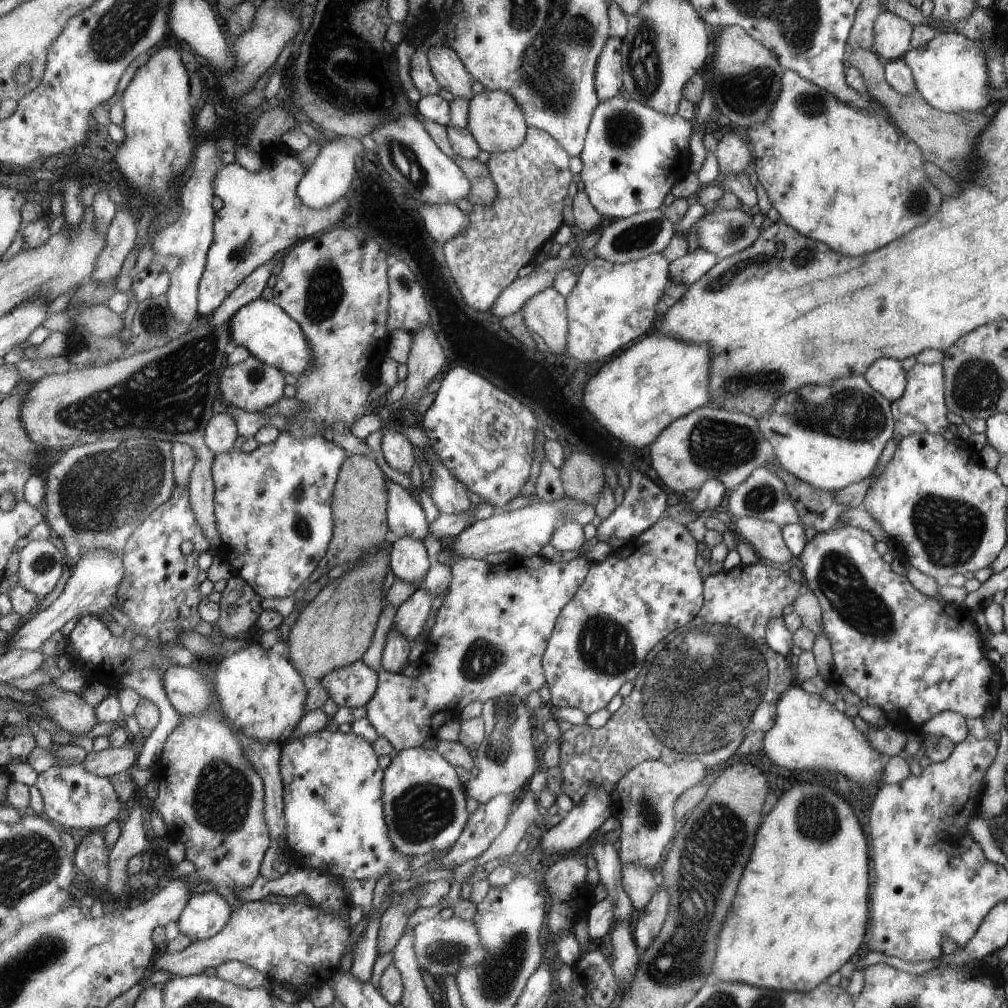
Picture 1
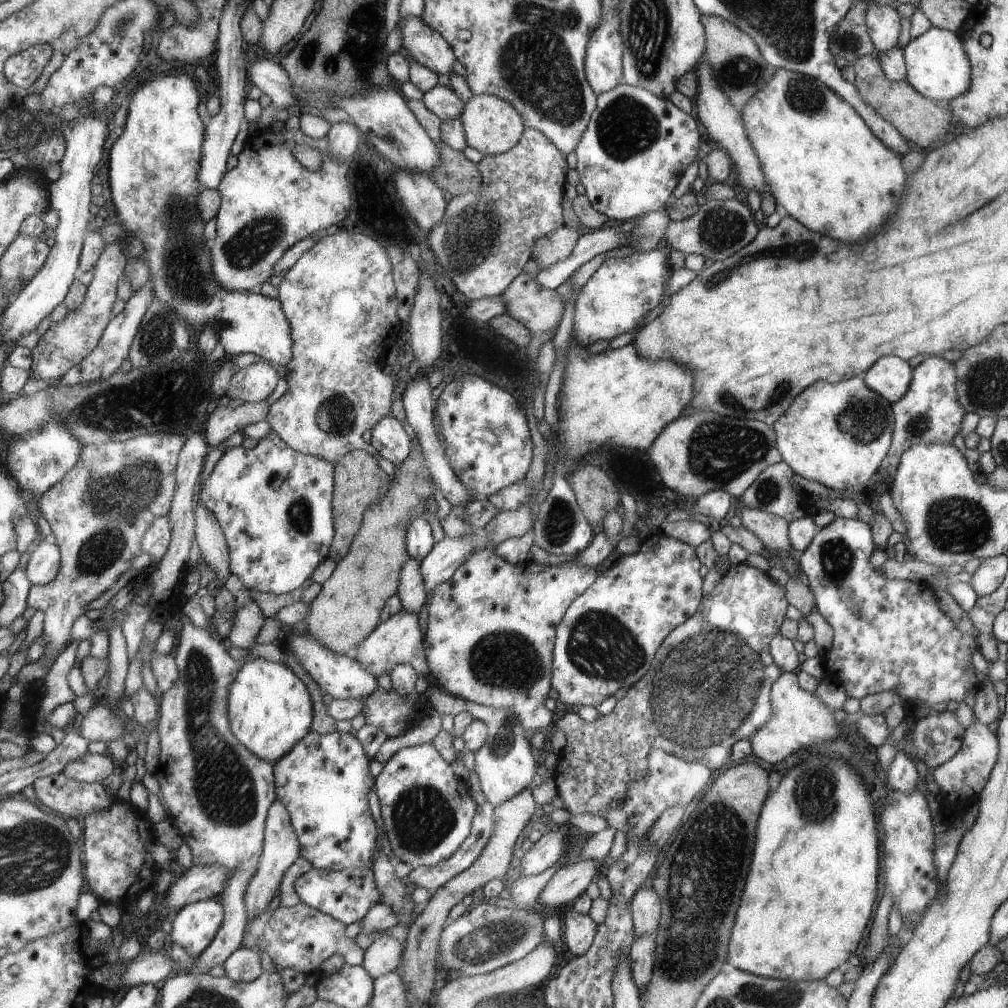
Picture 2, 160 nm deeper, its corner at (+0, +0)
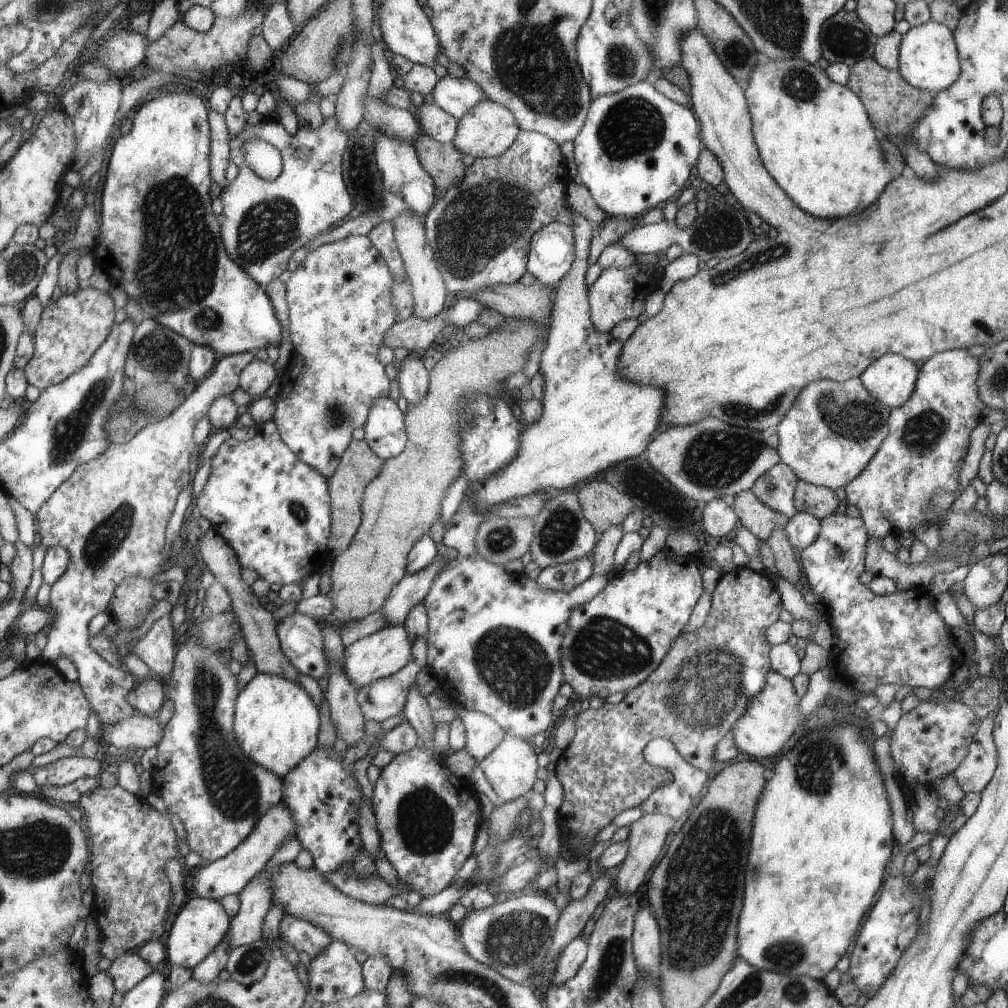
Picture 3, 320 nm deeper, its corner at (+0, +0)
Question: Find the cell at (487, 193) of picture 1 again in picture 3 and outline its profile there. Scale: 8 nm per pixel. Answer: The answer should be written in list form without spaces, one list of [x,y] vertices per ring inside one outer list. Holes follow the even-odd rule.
[[[419,134],[412,142],[422,169],[431,177],[436,198],[464,177],[466,167],[461,154],[452,144],[440,143],[429,135]]]

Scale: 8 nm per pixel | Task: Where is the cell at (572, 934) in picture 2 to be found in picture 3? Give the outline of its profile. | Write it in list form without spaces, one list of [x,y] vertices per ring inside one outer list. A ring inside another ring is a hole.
[[[581,934],[577,935],[564,946],[560,952],[549,986],[560,987],[567,979],[570,979],[579,970],[586,955],[587,943]]]

